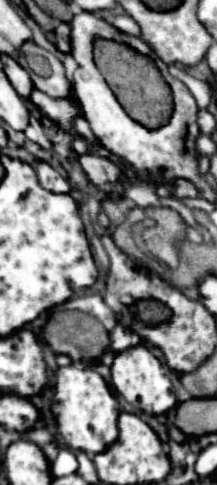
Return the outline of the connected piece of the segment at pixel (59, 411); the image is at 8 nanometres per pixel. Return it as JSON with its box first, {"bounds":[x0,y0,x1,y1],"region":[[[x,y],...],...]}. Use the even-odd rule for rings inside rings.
{"bounds":[52,364,120,454],"region":[[[74,364],[66,368],[58,368],[52,412],[56,416],[62,442],[72,450],[98,454],[98,452],[104,452],[112,442],[116,442],[116,436],[118,436],[116,420],[120,414],[118,400],[110,392],[104,378],[90,368],[78,368]]]}

